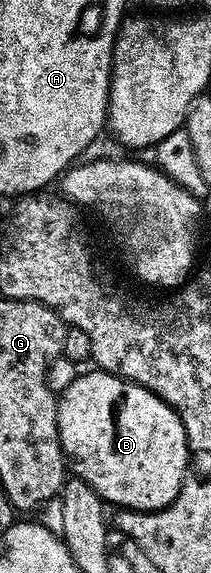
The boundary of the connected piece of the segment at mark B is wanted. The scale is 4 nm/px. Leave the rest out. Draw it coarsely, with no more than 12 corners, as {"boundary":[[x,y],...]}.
{"boundary":[[123,377],[61,394],[69,472],[107,506],[166,509],[192,460],[184,423]]}

